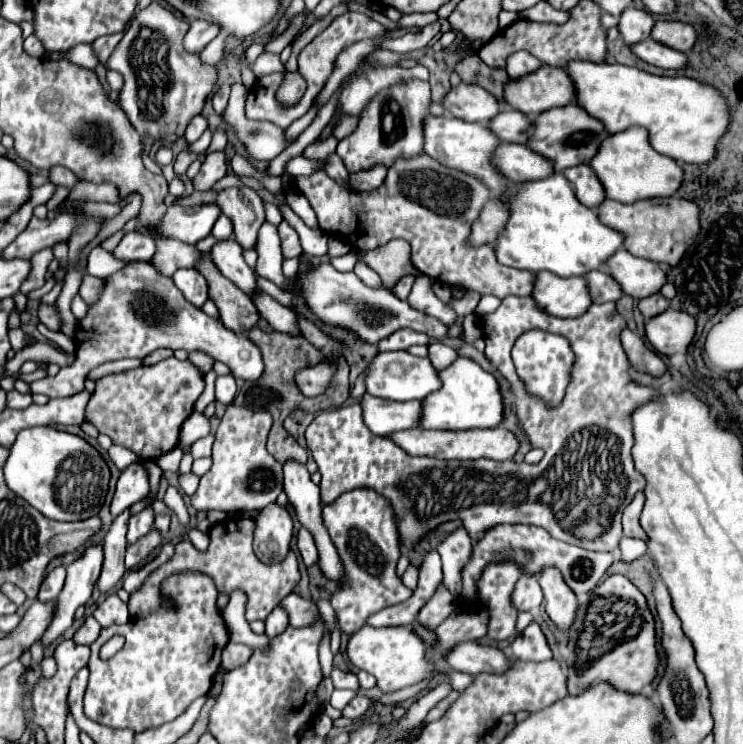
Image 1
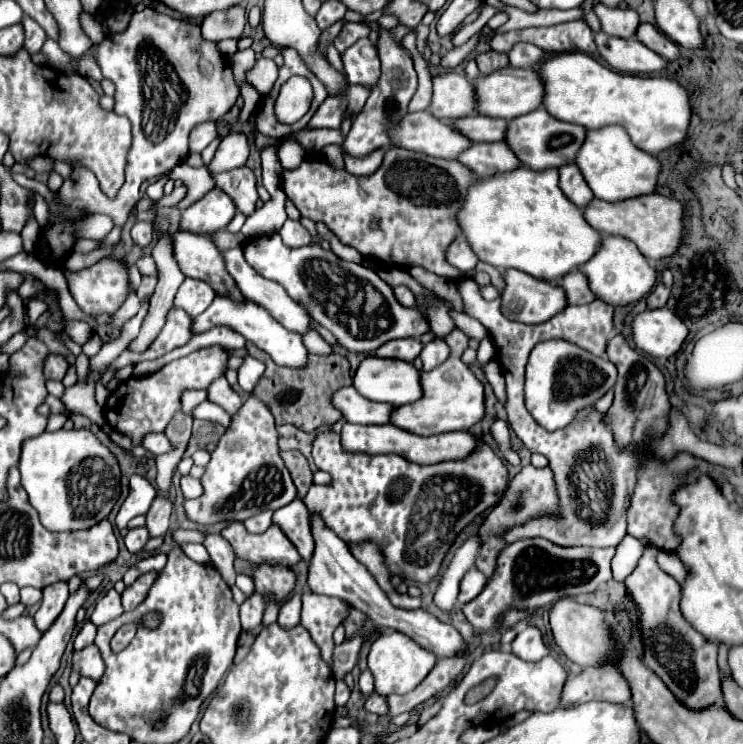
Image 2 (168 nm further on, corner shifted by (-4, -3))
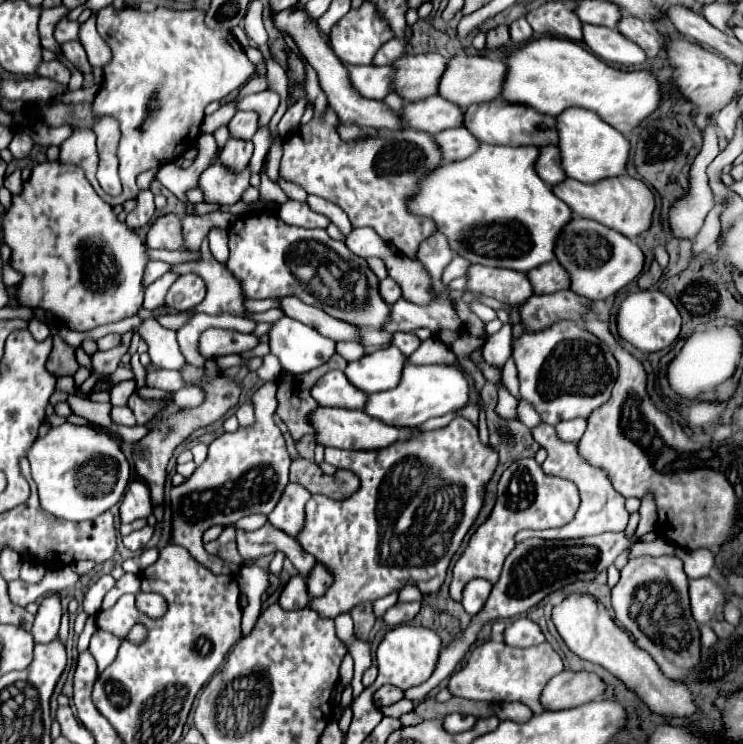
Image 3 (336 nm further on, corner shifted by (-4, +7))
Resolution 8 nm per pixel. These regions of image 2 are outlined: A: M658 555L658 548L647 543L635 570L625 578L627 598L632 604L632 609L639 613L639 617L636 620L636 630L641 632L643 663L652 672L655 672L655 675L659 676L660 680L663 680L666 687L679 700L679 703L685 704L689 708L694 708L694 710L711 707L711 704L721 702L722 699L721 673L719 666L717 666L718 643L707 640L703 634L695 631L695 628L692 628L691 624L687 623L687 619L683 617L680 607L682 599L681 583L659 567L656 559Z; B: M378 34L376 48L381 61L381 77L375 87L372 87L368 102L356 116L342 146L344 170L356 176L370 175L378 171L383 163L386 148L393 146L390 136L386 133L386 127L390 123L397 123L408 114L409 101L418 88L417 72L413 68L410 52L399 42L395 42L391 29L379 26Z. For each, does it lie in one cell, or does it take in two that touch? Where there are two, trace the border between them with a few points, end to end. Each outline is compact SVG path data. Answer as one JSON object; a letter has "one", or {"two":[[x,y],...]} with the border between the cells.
{"A":"one","B":{"two":[[385,148],[383,146],[377,147],[364,155],[353,155],[342,151]]}}

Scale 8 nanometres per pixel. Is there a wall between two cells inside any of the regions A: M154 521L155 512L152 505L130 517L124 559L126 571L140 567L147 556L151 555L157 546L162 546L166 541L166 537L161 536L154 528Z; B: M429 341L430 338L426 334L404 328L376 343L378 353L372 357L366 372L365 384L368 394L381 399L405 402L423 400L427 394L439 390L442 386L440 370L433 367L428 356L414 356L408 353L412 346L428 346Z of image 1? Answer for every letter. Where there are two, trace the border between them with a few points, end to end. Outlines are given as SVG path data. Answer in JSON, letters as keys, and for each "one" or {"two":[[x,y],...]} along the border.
{"A":{"two":[[153,527],[145,536],[127,544]]},"B":{"two":[[407,350],[397,349],[378,352]]}}

